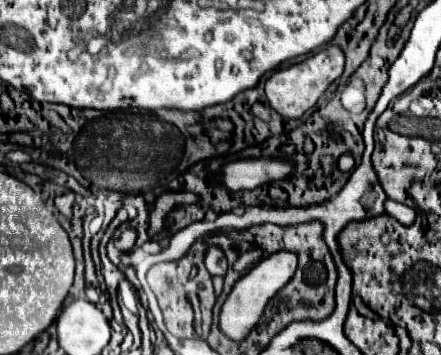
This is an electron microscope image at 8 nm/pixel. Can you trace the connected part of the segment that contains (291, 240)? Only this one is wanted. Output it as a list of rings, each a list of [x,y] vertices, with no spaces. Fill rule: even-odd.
[[[309,222],[295,228],[283,228],[279,248],[293,250],[299,260],[325,260],[325,242],[321,240],[321,224]]]

